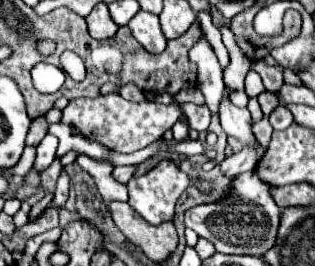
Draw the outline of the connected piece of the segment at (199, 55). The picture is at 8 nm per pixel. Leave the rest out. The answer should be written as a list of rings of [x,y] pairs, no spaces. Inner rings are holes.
[[[205,37],[189,51],[189,59],[195,61],[199,67],[197,87],[205,95],[205,105],[213,115],[219,115],[219,103],[223,101],[223,89],[225,89],[223,69]]]

